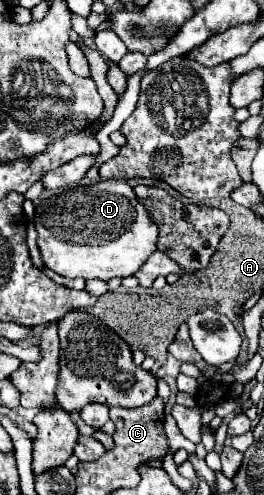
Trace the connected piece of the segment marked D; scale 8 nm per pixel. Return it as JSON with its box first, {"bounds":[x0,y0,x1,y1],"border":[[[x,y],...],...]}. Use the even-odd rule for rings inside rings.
{"bounds":[34,179,158,281],"border":[[[122,179],[66,189],[64,193],[38,199],[34,207],[40,257],[44,267],[62,277],[104,281],[110,281],[112,277],[128,277],[140,269],[148,253],[156,251],[158,229],[132,187]]]}

